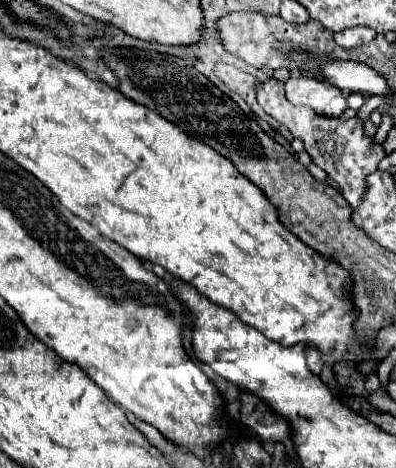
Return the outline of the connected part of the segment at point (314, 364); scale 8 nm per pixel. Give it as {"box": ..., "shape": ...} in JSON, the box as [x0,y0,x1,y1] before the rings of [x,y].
{"box":[306,346,322,374],"shape":[[[310,346],[308,350],[306,350],[306,362],[308,362],[308,368],[314,372],[314,374],[320,374],[322,372],[322,360],[320,360],[320,352],[316,352],[316,350],[320,350],[318,346],[314,348],[314,346]]]}

